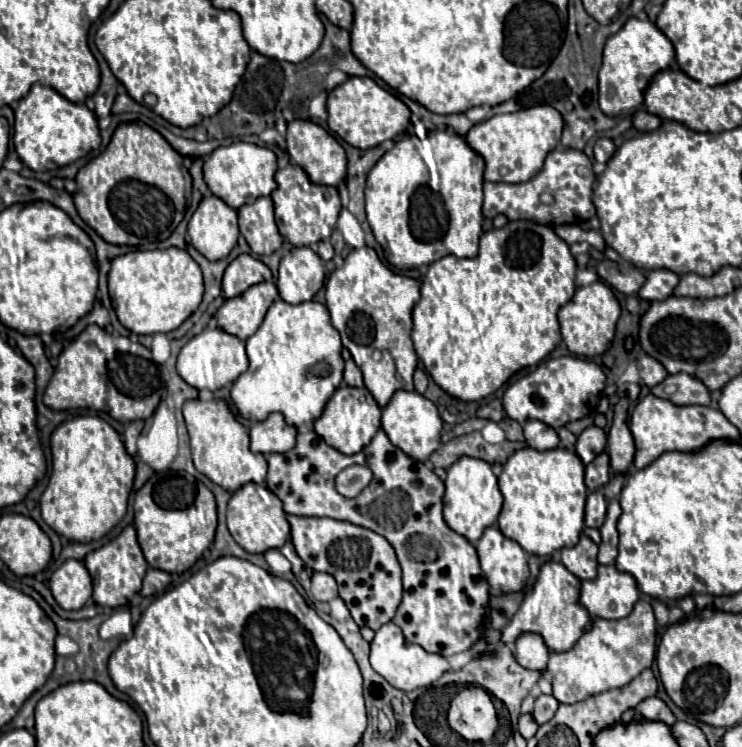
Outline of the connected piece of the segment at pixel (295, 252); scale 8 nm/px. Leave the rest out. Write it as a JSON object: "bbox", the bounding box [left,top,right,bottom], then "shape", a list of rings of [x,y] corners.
{"bbox":[278,247,324,303],"shape":[[[292,247],[280,261],[278,291],[286,303],[310,301],[324,285],[322,259],[310,247]]]}

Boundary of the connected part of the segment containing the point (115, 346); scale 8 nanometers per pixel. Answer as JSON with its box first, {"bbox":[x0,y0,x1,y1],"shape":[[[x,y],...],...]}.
{"bbox":[44,325,160,423],"shape":[[[88,325],[58,357],[56,373],[44,393],[44,403],[50,409],[94,409],[112,415],[126,423],[150,417],[160,403],[160,371],[152,361],[152,353],[130,341],[106,333],[98,325]]]}

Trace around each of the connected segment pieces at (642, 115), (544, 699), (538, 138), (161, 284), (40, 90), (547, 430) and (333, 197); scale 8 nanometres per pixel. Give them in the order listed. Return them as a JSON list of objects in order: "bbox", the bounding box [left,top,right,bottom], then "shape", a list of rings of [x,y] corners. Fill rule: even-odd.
[{"bbox":[632,109,662,133],"shape":[[[638,109],[638,111],[634,113],[634,117],[632,117],[634,129],[638,129],[638,131],[642,131],[642,133],[658,129],[660,123],[662,123],[662,121],[660,121],[656,115],[650,115],[646,109]]]},{"bbox":[532,693,560,725],"shape":[[[540,693],[540,695],[536,697],[534,711],[532,711],[532,715],[534,715],[536,723],[538,723],[538,725],[542,725],[542,723],[550,721],[550,719],[554,717],[554,713],[556,713],[558,705],[560,705],[560,703],[558,703],[552,695],[544,695],[544,693]]]},{"bbox":[466,105,562,183],"shape":[[[534,105],[513,113],[494,115],[474,125],[466,141],[486,161],[484,179],[520,183],[542,169],[544,157],[558,145],[562,135],[562,115],[552,105]]]},{"bbox":[108,247,204,335],"shape":[[[178,247],[130,251],[120,255],[112,261],[108,289],[120,323],[138,335],[174,331],[196,311],[204,293],[202,271],[198,263]]]},{"bbox":[14,85,100,171],"shape":[[[34,85],[16,107],[14,147],[22,163],[32,171],[64,167],[92,149],[100,147],[100,129],[96,115],[84,103],[72,103],[46,85]]]},{"bbox":[524,421,560,451],"shape":[[[526,421],[524,423],[524,437],[526,437],[526,443],[538,451],[554,449],[560,443],[556,431],[542,421]]]},{"bbox":[270,165,342,245],"shape":[[[288,165],[276,173],[278,189],[270,195],[276,209],[276,221],[280,235],[286,237],[292,245],[312,245],[324,241],[332,235],[338,221],[342,203],[336,187],[318,185],[308,179],[308,175],[298,165]]]}]

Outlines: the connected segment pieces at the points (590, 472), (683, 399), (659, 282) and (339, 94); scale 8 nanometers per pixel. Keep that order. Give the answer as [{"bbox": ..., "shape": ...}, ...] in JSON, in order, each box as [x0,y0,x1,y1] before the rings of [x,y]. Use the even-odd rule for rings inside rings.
[{"bbox":[584,453,610,491],"shape":[[[606,453],[598,455],[590,465],[586,465],[584,481],[590,491],[598,491],[610,481],[610,459]]]},{"bbox":[652,373,710,405],"shape":[[[688,373],[668,375],[660,385],[652,387],[652,393],[666,399],[666,393],[664,393],[666,385],[676,385],[678,387],[678,391],[670,395],[670,401],[676,403],[676,405],[710,405],[708,387]]]},{"bbox":[638,269,678,299],"shape":[[[666,269],[648,271],[648,281],[638,291],[642,299],[666,299],[678,285],[678,275]]]},{"bbox":[326,77,410,149],"shape":[[[348,77],[348,81],[328,93],[326,107],[328,127],[358,149],[370,149],[388,139],[394,139],[410,125],[410,109],[398,97],[376,85],[370,77]]]}]

